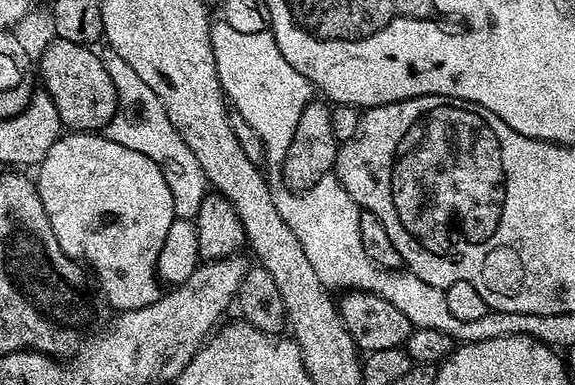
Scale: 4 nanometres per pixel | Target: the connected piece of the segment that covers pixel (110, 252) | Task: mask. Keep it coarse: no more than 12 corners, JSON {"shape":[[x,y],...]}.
{"shape":[[105,134],[36,171],[60,250],[114,310],[164,292],[160,166]]}

